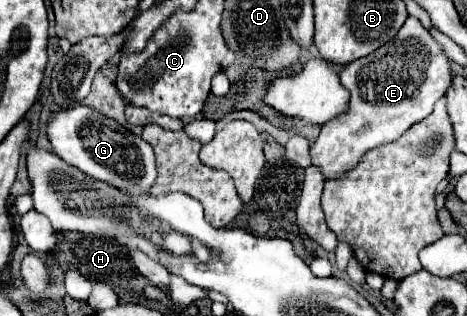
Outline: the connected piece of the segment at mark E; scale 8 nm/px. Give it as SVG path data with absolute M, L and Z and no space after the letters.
M407 17L399 33L359 61L345 65L339 73L341 85L351 93L347 109L327 121L311 147L313 165L321 167L327 179L355 167L361 155L377 145L399 139L413 123L431 113L431 107L451 81L449 59L441 47L429 37L427 29L415 17Z

